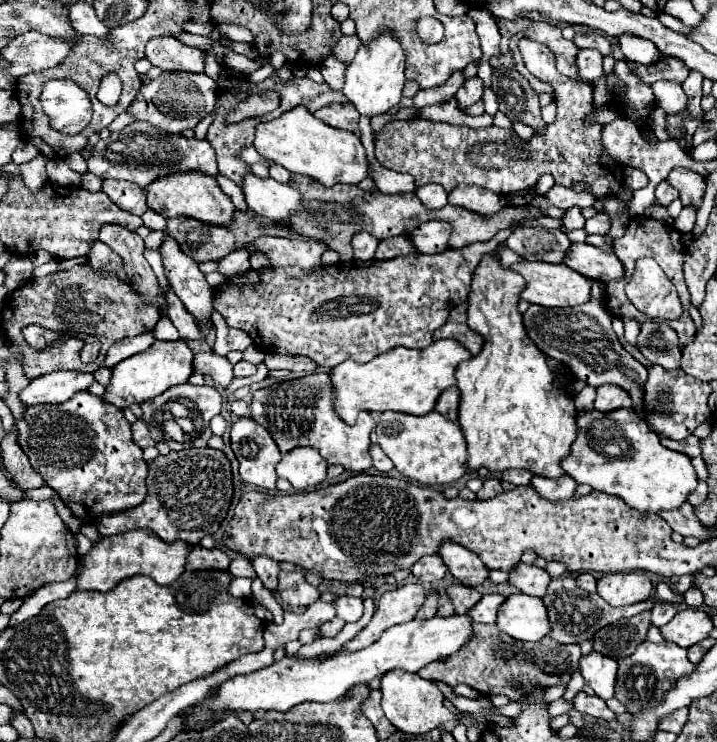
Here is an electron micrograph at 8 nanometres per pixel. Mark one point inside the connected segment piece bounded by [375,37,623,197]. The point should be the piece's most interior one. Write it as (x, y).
(496, 159)

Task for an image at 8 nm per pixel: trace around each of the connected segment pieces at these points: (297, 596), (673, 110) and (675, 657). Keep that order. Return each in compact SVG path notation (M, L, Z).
M281 571L279 573L277 595L289 607L295 607L295 605L307 607L307 605L311 605L319 599L319 589L305 581L303 571L293 571L293 573Z
M655 81L651 85L655 103L667 113L667 115L677 115L687 109L687 95L683 91L683 85L677 81Z
M659 627L647 631L647 641L635 649L633 655L619 659L617 683L615 683L615 697L627 707L627 713L639 713L647 707L655 707L663 701L665 693L671 691L679 677L689 675L697 669L695 663L687 661L687 649L667 641Z

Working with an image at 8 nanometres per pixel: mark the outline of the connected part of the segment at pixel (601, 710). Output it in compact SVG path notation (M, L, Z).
M577 693L577 697L573 699L573 707L581 713L587 713L595 719L603 719L603 721L611 721L613 717L617 717L601 697L589 697L587 693Z

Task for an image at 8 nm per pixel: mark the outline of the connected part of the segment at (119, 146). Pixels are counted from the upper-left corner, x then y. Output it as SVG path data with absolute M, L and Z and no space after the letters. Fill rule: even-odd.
M135 121L121 129L119 133L111 133L107 139L101 139L87 159L87 171L101 179L125 179L141 185L143 189L157 177L181 171L201 171L207 175L217 173L215 151L211 149L207 139L187 139L183 135L167 135L153 125L143 121Z

